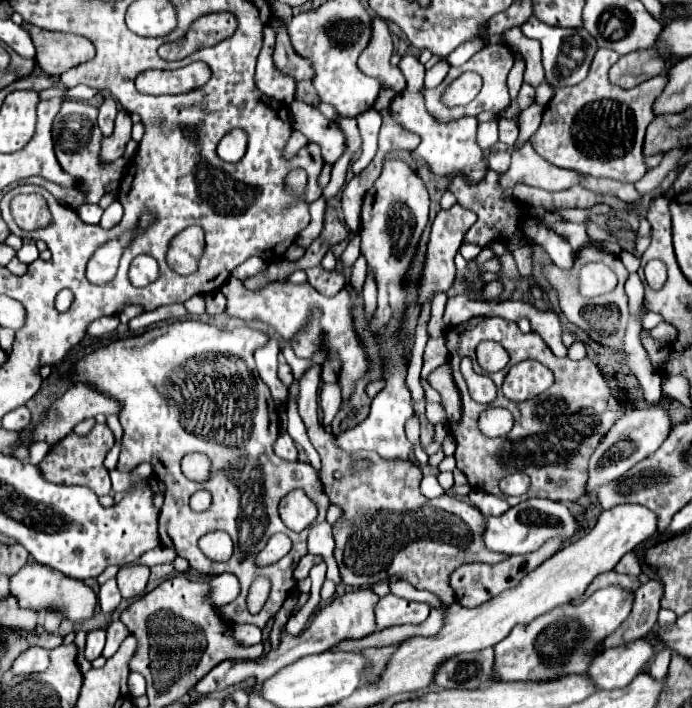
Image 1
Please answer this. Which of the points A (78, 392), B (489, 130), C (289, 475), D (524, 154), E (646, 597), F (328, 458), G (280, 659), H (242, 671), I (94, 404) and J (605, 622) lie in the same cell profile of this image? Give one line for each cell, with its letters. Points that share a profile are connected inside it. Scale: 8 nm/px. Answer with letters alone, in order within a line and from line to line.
A I
B
C
D
E
F
G H
J

